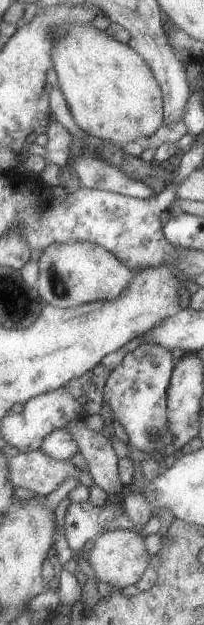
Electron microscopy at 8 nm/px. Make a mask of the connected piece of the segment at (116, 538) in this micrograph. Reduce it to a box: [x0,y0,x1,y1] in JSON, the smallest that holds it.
[84,530,151,591]

